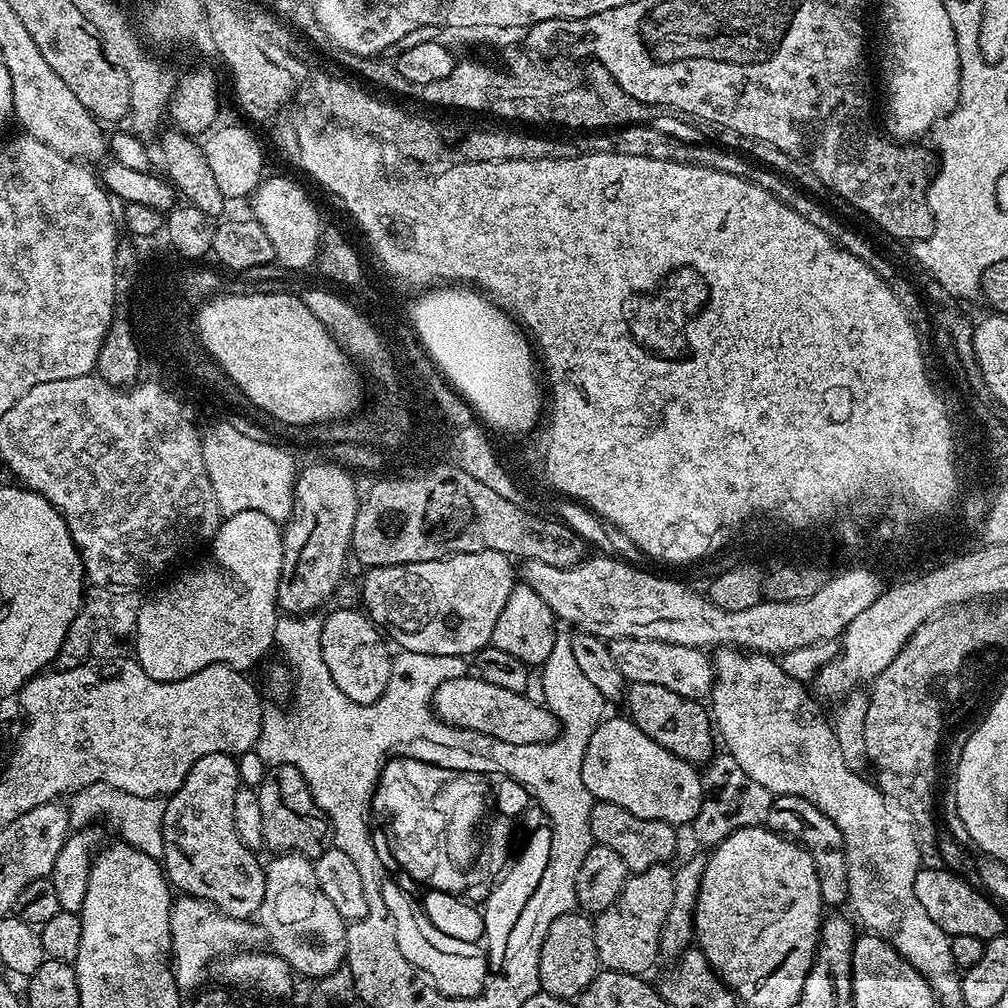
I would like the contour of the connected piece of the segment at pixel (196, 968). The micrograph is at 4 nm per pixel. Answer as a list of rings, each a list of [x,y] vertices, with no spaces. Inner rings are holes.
[[[177,895],[170,910],[170,934],[172,935],[172,972],[176,975],[176,985],[181,990],[199,989],[204,975],[208,972],[208,963],[219,952],[252,946],[258,937],[258,928],[251,919],[239,920],[222,914],[213,904],[207,904],[196,896]]]

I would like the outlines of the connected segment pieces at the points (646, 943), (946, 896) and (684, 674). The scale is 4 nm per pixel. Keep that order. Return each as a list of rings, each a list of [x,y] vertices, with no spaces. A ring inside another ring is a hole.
[[[655,864],[629,875],[620,897],[595,917],[598,958],[607,971],[644,976],[661,955],[660,935],[674,902],[675,871],[668,864]]]
[[[943,866],[921,867],[920,873],[914,878],[914,894],[918,894],[918,902],[922,902],[926,914],[930,914],[930,918],[934,918],[934,922],[938,922],[938,926],[942,926],[942,930],[951,937],[970,934],[970,938],[987,942],[1005,931],[1004,916],[995,908],[997,905],[975,883]]]
[[[646,638],[633,640],[613,640],[610,644],[612,657],[618,670],[628,682],[650,682],[659,686],[666,686],[675,694],[684,695],[688,699],[699,701],[707,697],[712,690],[714,673],[712,661],[707,651],[678,646],[670,642],[658,642]]]

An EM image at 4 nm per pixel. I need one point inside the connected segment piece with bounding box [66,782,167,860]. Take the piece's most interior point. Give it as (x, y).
(140, 819)

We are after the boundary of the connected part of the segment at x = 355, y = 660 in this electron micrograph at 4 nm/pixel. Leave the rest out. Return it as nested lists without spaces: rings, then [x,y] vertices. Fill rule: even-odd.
[[[342,608],[330,613],[321,621],[320,645],[322,646],[322,660],[331,672],[331,678],[340,690],[346,692],[351,701],[359,704],[371,704],[379,698],[389,681],[389,670],[391,668],[391,653],[387,652],[381,643],[381,633],[365,613],[359,609]]]

